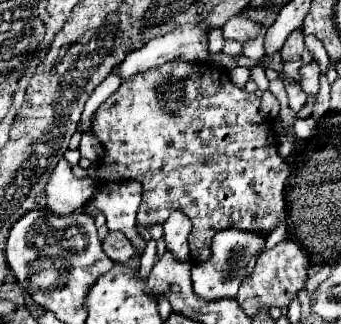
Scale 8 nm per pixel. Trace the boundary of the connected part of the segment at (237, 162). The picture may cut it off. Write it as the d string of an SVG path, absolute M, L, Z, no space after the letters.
M172 59L172 63L164 63L164 67L154 67L148 69L144 73L138 73L136 77L132 77L130 81L124 81L120 85L120 89L116 93L112 93L92 115L92 133L98 137L98 141L104 145L106 155L100 161L100 179L102 181L122 181L122 179L136 179L142 183L144 187L144 195L142 195L142 203L138 207L138 223L140 225L152 225L152 223L160 223L166 221L168 215L174 209L182 209L190 221L192 221L192 233L190 233L188 243L190 247L190 259L194 263L206 261L210 257L210 241L214 237L216 231L220 229L228 229L228 227L236 227L236 229L248 229L248 231L260 231L264 235L268 235L278 223L280 217L284 215L284 183L290 175L288 163L278 155L276 149L276 135L272 131L272 127L260 117L258 113L260 107L260 99L254 93L246 93L244 89L238 89L232 81L228 71L220 71L216 67L210 67L206 63L184 63L180 59Z

